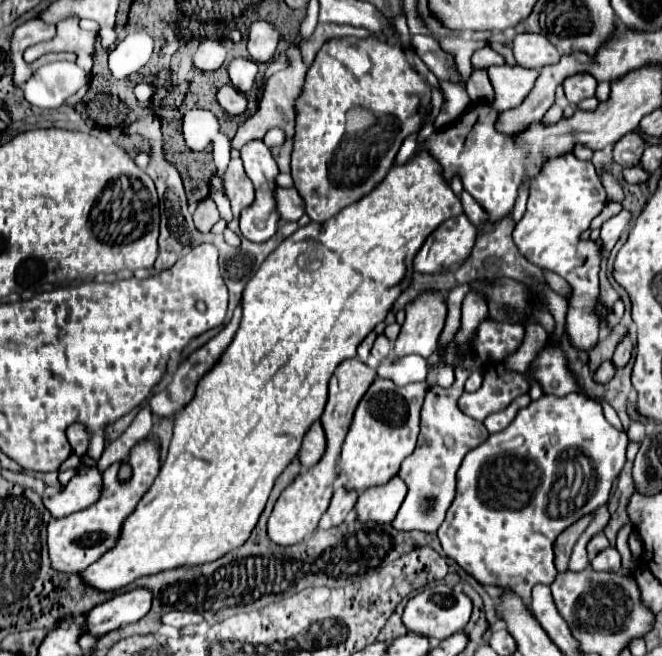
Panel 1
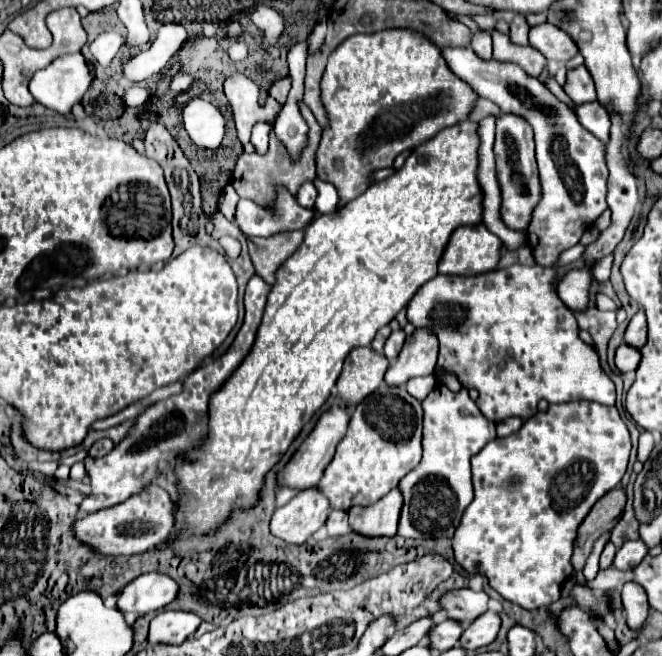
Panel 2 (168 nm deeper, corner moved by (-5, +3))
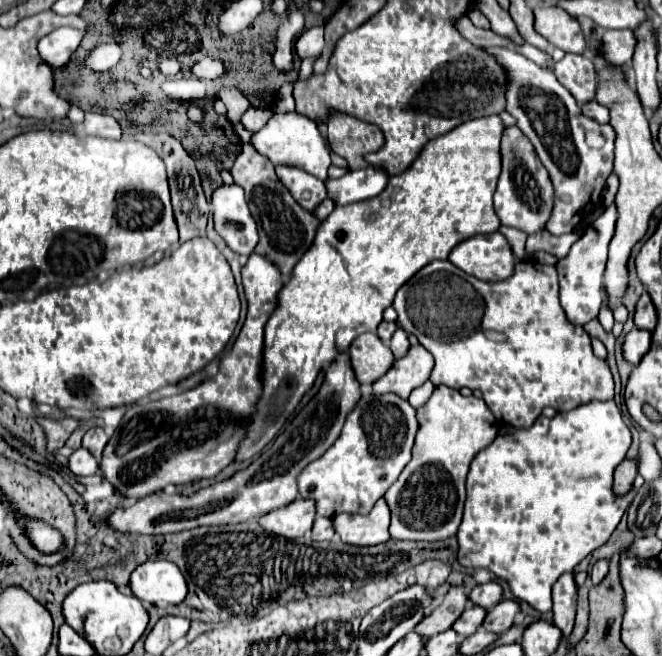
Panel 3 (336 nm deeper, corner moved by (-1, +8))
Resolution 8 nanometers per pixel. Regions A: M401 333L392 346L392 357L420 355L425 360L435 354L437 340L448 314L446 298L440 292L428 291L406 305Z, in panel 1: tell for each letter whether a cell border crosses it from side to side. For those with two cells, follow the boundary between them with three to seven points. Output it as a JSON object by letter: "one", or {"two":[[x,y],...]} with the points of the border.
{"A":"one"}

